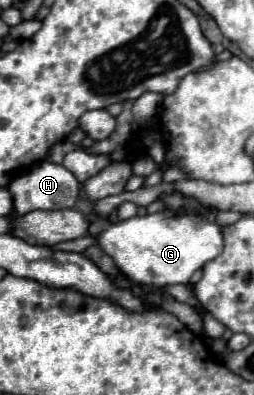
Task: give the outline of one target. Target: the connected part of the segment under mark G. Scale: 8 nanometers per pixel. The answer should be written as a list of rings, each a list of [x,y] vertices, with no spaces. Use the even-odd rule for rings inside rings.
[[[95,212],[85,216],[89,222],[89,234],[97,238],[97,244],[107,252],[117,268],[137,284],[165,288],[173,284],[189,284],[189,278],[203,264],[223,252],[221,228],[203,216],[155,212],[149,216],[133,216],[127,220],[111,222]]]

